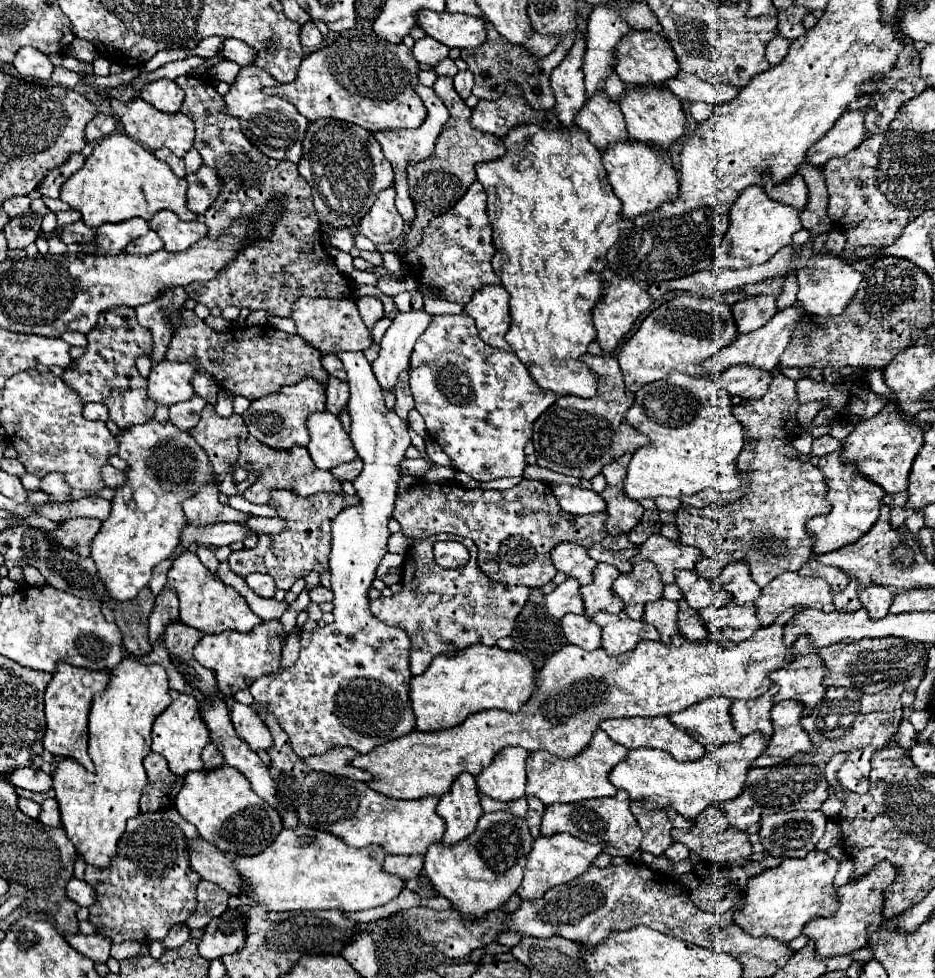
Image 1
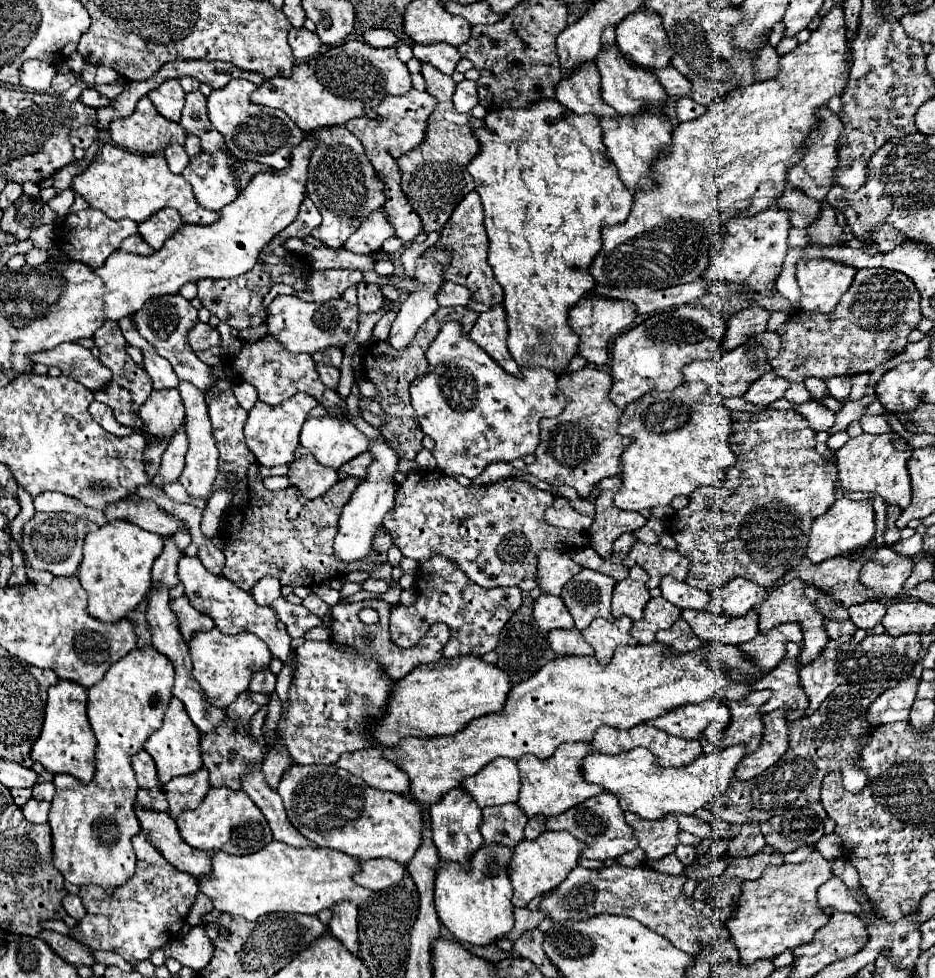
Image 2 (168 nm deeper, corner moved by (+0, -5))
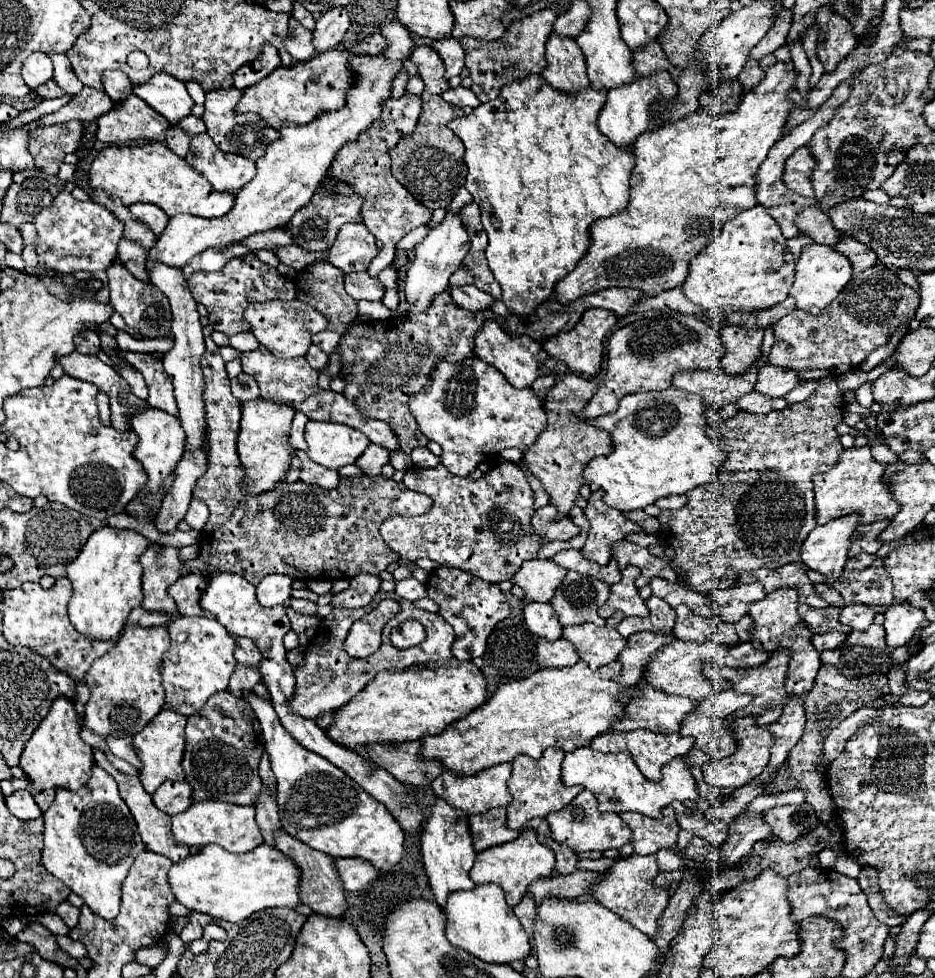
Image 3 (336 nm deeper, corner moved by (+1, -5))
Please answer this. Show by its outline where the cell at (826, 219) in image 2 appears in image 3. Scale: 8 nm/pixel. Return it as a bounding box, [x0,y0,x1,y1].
[834,237,876,275]

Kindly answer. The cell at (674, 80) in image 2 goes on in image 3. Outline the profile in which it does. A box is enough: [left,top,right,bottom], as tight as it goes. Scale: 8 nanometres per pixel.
[632,43,670,75]

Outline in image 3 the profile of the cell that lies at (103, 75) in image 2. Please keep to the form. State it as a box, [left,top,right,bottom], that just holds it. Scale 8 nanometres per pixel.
[102,71,132,101]

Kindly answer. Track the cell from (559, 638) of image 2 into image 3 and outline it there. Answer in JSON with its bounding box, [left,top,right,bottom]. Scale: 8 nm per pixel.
[536,639,578,667]

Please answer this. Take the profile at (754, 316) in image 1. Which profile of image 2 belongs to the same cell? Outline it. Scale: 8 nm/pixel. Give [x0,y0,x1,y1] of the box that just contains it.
[723,309,771,351]

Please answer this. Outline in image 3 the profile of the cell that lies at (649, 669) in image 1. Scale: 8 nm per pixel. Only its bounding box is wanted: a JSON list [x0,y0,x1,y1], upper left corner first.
[422,661,626,775]

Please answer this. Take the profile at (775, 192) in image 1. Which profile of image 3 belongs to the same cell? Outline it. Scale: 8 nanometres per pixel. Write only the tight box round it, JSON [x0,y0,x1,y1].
[796,207,842,247]

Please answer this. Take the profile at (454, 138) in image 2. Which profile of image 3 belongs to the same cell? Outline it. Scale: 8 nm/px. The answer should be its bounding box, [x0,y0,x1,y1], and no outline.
[390,45,466,209]

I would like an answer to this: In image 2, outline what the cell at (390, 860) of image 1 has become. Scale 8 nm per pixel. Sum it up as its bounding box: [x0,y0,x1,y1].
[355,859,405,891]

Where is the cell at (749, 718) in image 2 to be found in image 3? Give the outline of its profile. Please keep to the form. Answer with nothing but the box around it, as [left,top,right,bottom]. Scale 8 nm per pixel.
[678,691,750,759]

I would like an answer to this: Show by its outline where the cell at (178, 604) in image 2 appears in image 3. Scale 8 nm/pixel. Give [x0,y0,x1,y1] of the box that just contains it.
[168,573,208,615]

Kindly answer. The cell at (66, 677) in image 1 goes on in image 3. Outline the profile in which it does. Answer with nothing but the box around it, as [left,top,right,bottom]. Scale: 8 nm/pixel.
[18,697,94,791]

